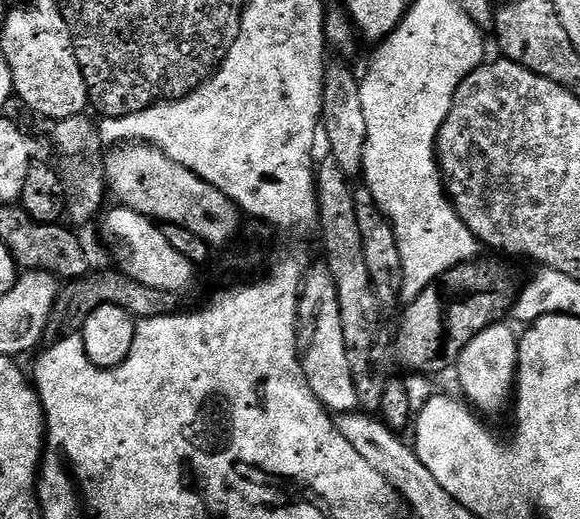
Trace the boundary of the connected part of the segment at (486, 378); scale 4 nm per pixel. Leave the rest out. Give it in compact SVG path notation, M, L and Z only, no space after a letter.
M502 322L491 325L479 335L467 342L467 346L461 351L455 371L461 388L465 391L464 399L478 413L501 412L510 407L515 396L517 382L517 345L518 333L513 333L508 328L508 323Z

